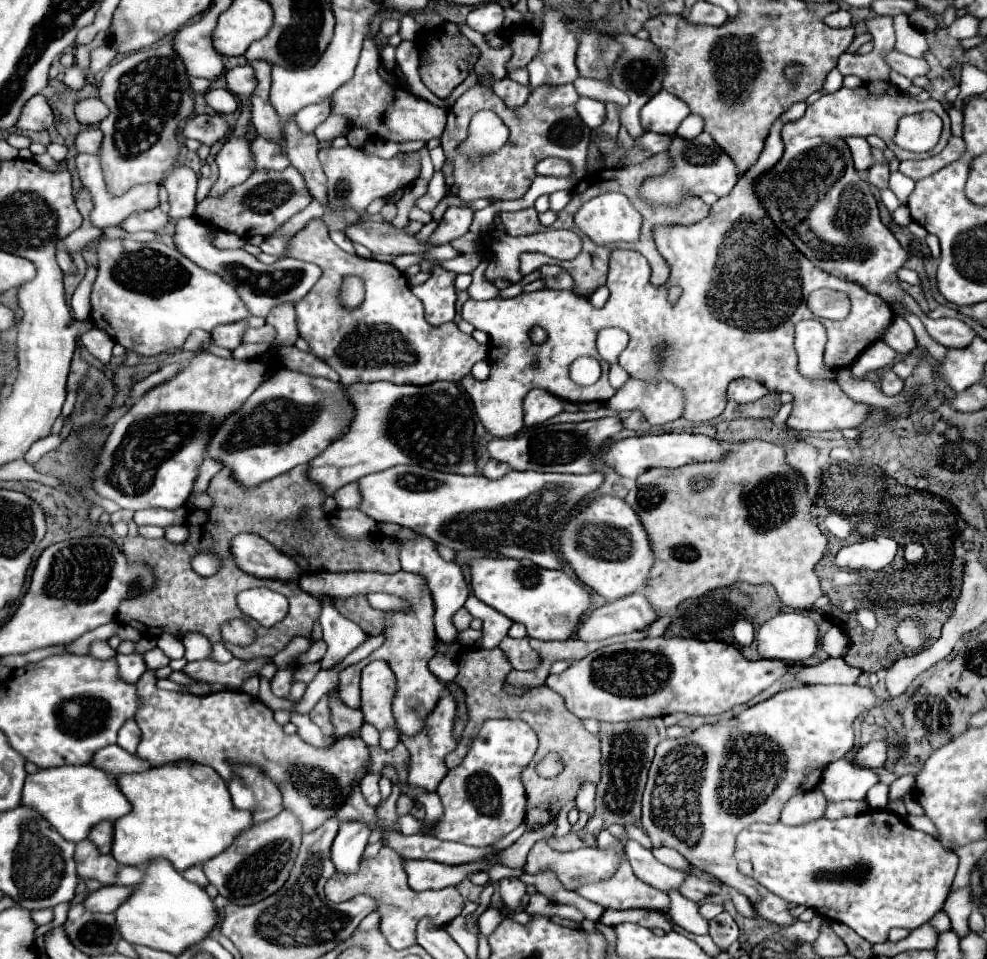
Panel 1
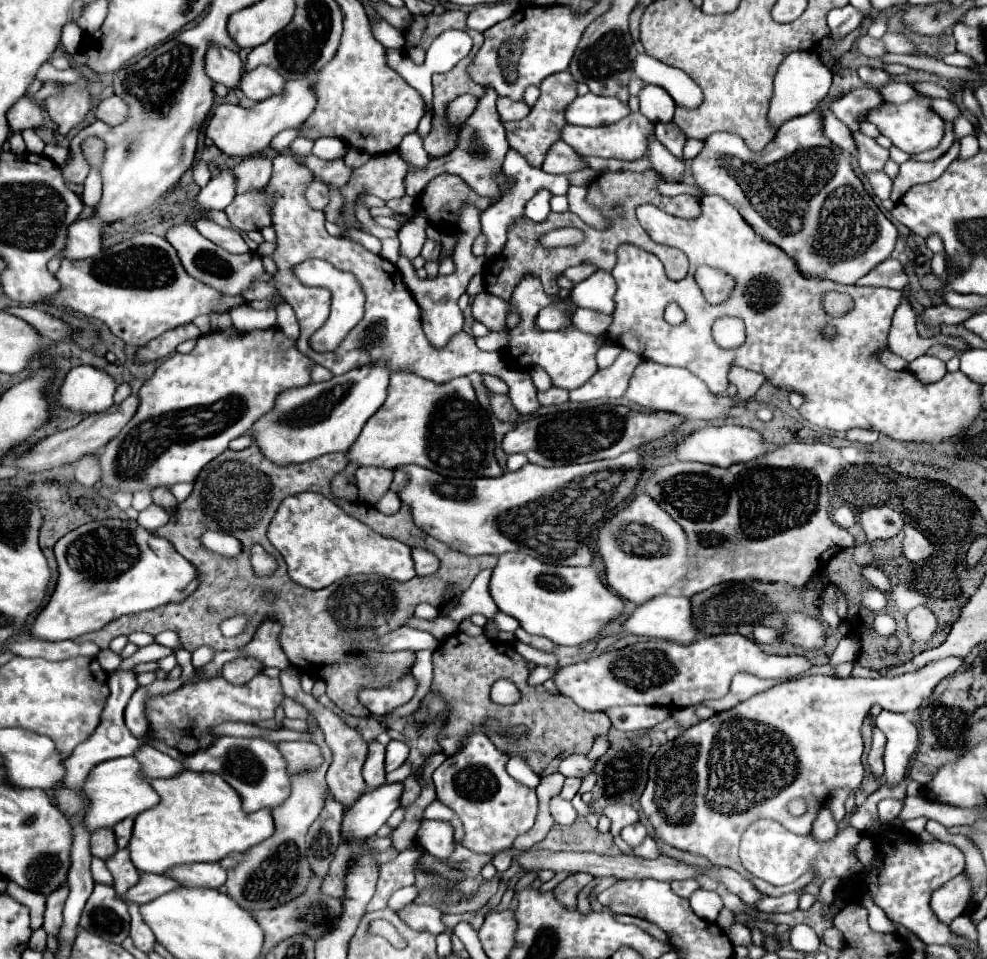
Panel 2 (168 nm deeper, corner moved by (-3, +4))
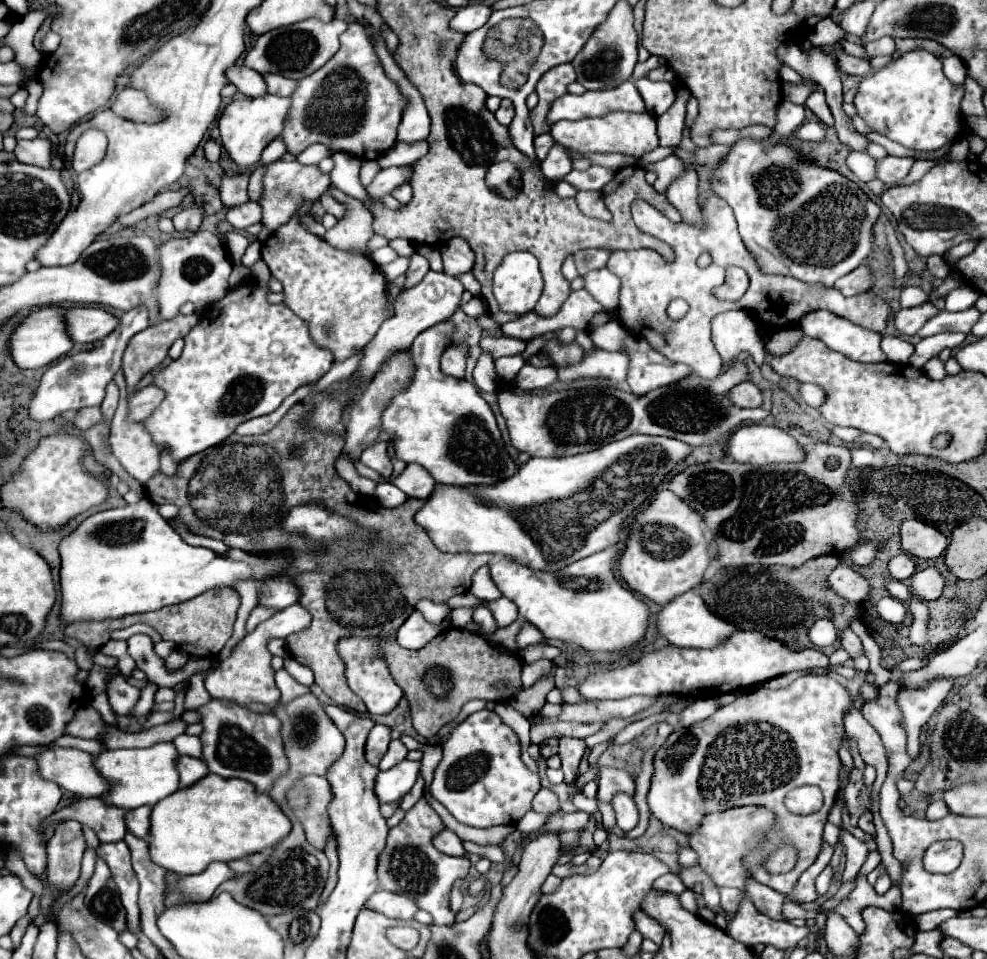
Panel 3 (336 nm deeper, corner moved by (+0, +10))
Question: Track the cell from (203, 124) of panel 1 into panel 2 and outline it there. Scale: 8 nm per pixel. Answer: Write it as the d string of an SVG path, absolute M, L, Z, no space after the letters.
M302 77L302 79L288 79L284 85L284 91L280 95L272 95L260 103L256 103L252 109L244 109L240 105L218 105L212 113L212 119L206 125L206 137L214 141L214 145L229 156L248 157L258 155L262 149L270 145L274 135L288 127L296 127L304 123L310 117L310 111L314 111L314 79Z

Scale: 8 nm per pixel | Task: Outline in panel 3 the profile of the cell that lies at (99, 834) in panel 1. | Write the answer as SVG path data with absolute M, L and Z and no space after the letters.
M143 805L137 809L131 809L127 813L127 831L133 833L135 837L147 839L149 837L149 815L151 815L151 807Z

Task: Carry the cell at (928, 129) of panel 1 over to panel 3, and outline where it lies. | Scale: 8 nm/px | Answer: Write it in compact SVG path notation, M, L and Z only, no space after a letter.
M917 49L903 53L883 69L867 75L859 85L853 105L867 127L891 141L915 151L937 151L959 135L971 133L963 131L967 125L963 125L961 99L963 85L957 87L945 77L941 59L925 49Z

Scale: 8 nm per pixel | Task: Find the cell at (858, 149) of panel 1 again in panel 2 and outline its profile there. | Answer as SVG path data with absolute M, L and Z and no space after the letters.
M826 111L824 115L824 133L834 145L854 155L854 137L850 135L850 127L844 125L832 111Z

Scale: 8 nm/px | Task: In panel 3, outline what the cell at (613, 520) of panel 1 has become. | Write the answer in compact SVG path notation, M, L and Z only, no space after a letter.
M659 491L653 503L631 521L629 543L619 561L621 577L633 591L659 605L667 605L667 601L677 595L699 587L713 561L701 525L703 517L699 517L695 509L691 509L685 501L679 501L675 493Z

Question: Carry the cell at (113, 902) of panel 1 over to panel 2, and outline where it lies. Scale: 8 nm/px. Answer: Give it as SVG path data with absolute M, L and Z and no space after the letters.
M140 873L140 879L134 887L130 887L124 895L118 895L124 903L148 903L172 889L176 889L178 883L174 879L168 879L164 875L154 875L154 873Z

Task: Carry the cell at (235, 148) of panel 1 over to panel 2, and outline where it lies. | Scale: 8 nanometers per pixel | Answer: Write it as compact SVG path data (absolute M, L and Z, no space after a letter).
M226 169L226 171L220 171L218 175L214 175L208 181L208 185L204 189L200 189L200 193L196 197L196 201L198 201L196 207L226 209L234 197L236 197L234 173L232 173L232 169Z

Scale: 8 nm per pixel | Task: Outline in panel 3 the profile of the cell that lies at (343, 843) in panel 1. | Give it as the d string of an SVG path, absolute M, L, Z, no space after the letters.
M401 761L399 765L391 767L389 771L381 771L377 775L375 793L381 803L391 803L401 799L411 791L419 775L419 761Z

